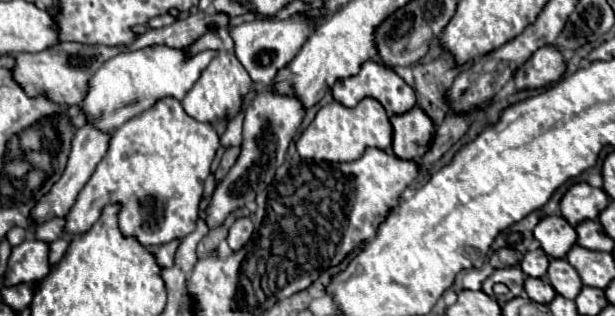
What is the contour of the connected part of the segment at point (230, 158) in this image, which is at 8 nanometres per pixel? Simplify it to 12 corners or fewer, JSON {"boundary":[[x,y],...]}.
{"boundary":[[239,146],[225,150],[219,168],[215,170],[215,180],[229,172],[239,156]]}

